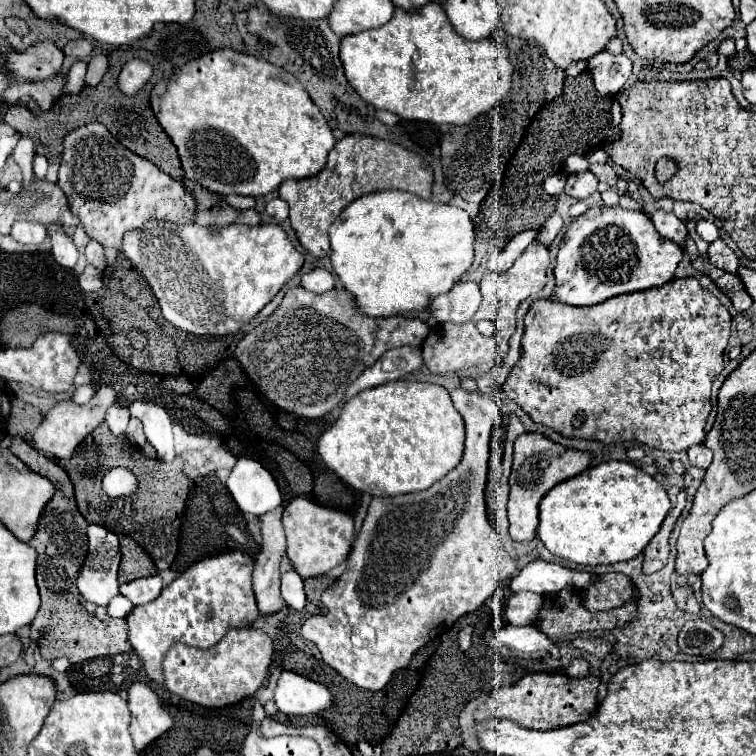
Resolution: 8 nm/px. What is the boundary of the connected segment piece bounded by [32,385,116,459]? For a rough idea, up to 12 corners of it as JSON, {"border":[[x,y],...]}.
{"border":[[102,385],[88,405],[56,403],[34,431],[38,451],[70,459],[114,405]]}

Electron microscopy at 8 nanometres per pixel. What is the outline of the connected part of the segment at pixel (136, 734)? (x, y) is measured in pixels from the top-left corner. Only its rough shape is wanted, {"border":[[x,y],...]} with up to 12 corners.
{"border":[[144,683],[128,689],[136,751],[172,729],[172,717]]}

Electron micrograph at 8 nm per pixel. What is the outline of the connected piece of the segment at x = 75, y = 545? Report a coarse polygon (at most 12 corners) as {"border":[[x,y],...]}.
{"border":[[22,437],[10,451],[56,493],[30,545],[46,661],[132,651],[126,619],[76,587],[88,523],[60,465]]}

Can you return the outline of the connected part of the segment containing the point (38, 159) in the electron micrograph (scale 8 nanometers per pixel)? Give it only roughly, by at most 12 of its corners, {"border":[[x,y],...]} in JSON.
{"border":[[34,157],[34,177],[46,179],[48,159]]}

